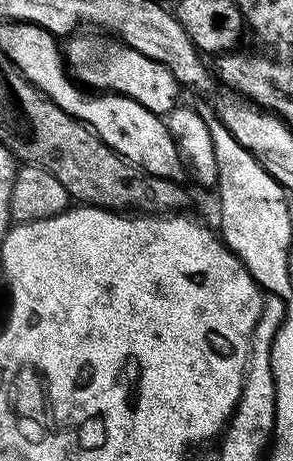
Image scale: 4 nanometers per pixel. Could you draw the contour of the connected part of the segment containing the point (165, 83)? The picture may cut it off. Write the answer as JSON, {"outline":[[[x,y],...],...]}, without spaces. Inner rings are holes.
{"outline":[[[80,32],[69,37],[67,42],[66,65],[77,83],[96,92],[121,94],[161,116],[176,109],[178,83],[176,77],[162,64],[142,56],[142,52],[130,48],[121,39],[100,32]]]}

